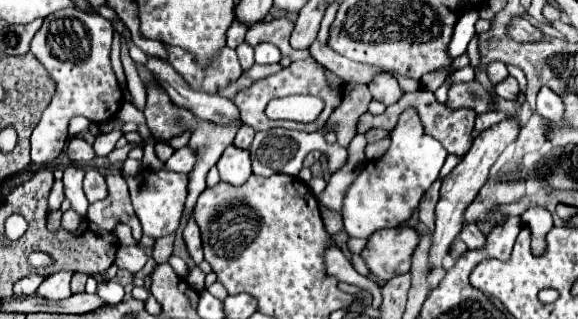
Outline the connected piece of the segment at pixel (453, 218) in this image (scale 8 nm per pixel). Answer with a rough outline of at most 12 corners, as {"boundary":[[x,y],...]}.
{"boundary":[[514,117],[482,131],[444,177],[430,265],[442,267],[464,209],[520,133]]}

